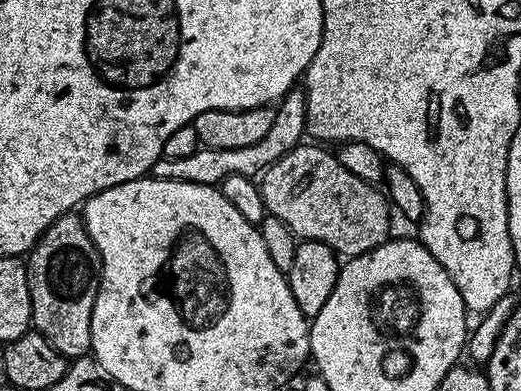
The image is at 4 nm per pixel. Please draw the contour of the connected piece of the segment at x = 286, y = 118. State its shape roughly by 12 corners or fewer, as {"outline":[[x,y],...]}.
{"outline":[[304,89],[275,106],[266,139],[230,151],[199,148],[161,159],[151,176],[220,186],[255,178],[308,128]]}

